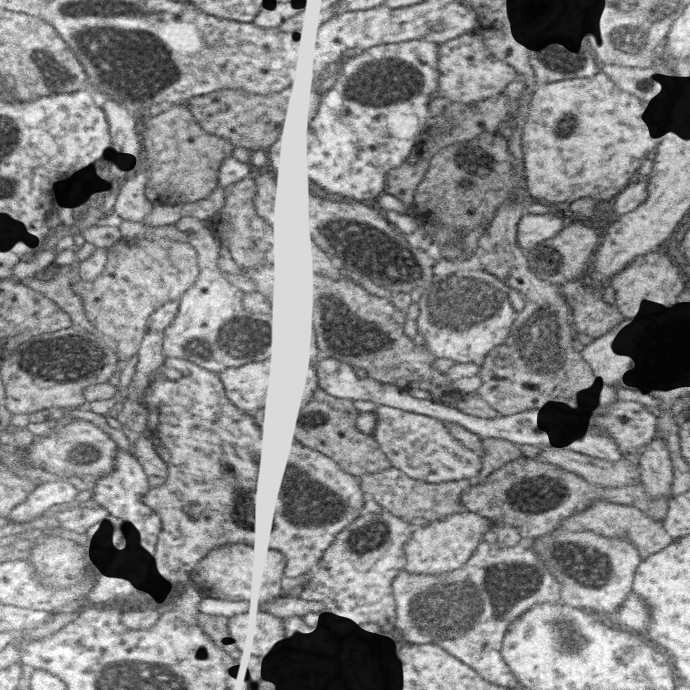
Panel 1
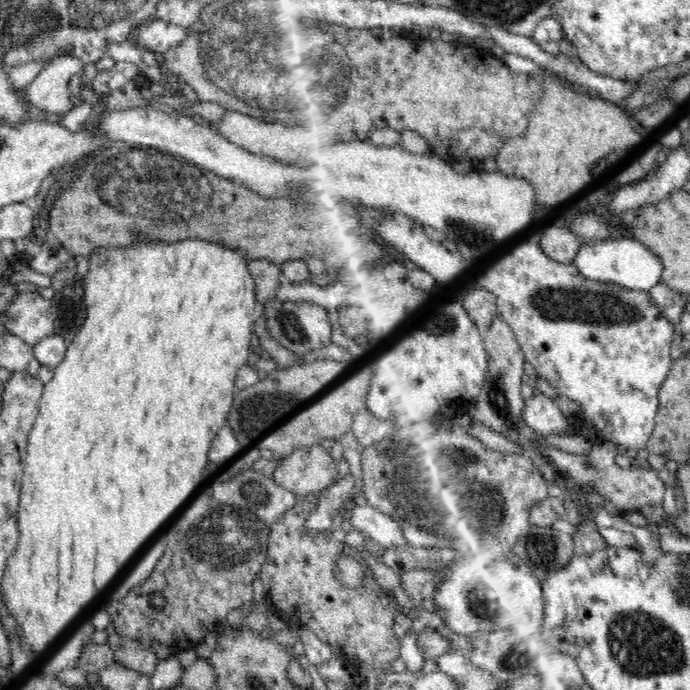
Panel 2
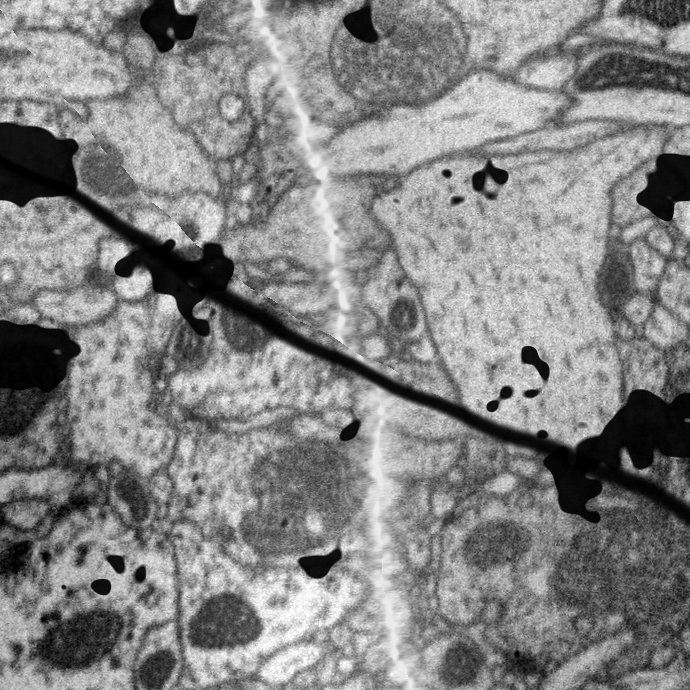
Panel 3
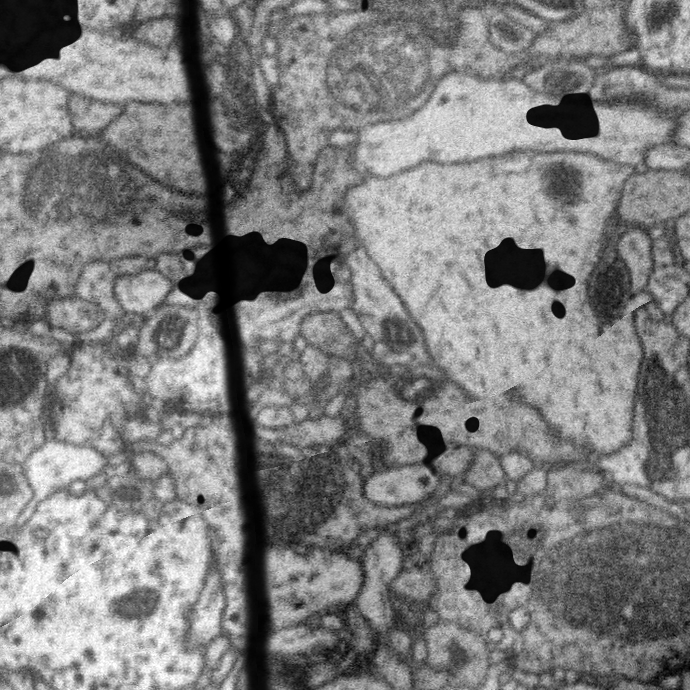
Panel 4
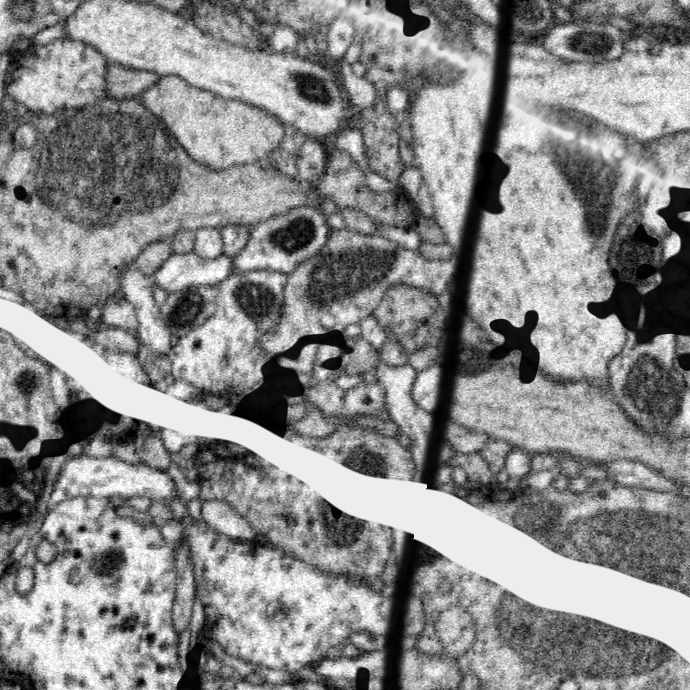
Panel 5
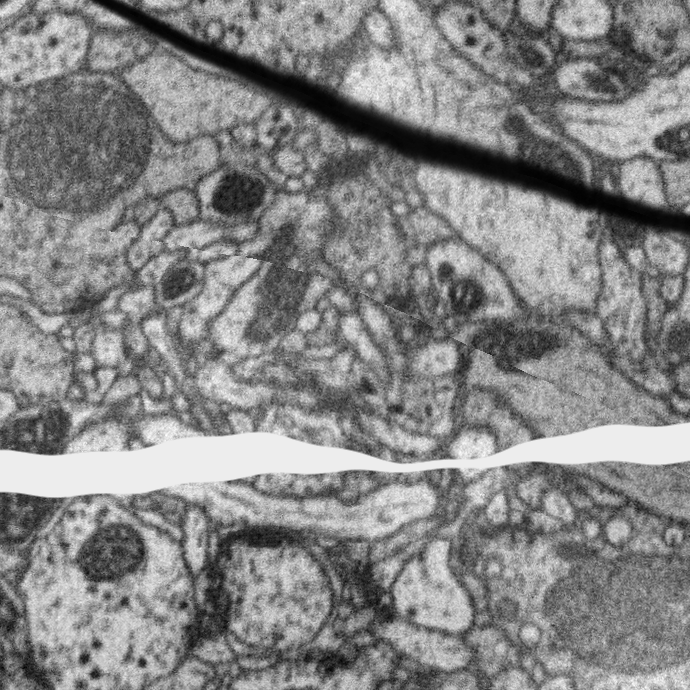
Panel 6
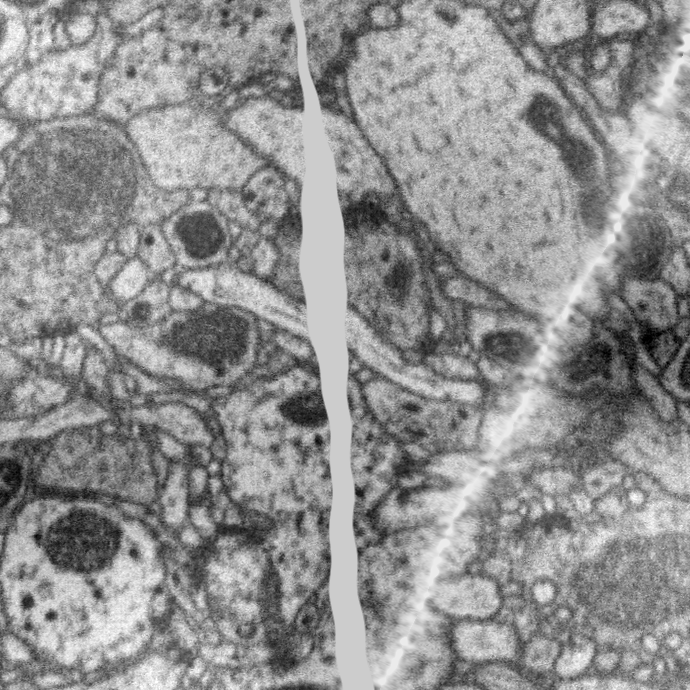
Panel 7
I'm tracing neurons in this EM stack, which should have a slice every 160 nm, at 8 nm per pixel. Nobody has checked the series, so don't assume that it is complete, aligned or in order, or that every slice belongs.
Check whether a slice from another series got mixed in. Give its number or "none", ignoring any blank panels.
1

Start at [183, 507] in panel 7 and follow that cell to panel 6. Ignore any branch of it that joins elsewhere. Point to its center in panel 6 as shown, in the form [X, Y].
[196, 524]

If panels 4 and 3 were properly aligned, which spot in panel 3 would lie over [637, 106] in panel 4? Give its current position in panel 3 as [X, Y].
[645, 85]

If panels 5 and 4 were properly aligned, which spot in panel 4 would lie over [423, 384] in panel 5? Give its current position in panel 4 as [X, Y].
[344, 406]

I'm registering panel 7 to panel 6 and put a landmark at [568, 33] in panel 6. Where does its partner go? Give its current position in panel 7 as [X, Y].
[595, 30]

